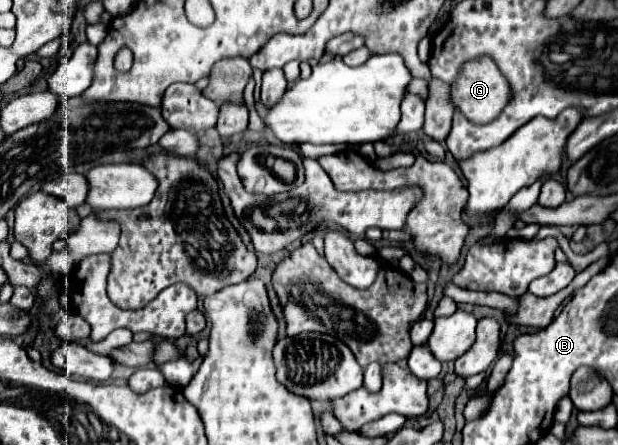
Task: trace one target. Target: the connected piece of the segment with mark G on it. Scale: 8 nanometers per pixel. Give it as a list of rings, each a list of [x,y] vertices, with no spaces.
[[[490,58],[466,62],[460,78],[452,84],[452,104],[460,108],[462,114],[466,114],[466,118],[470,118],[476,124],[486,124],[494,120],[494,116],[502,112],[502,106],[506,106],[508,100],[510,100],[510,86],[502,78],[502,74],[498,74],[498,66],[494,66]]]

